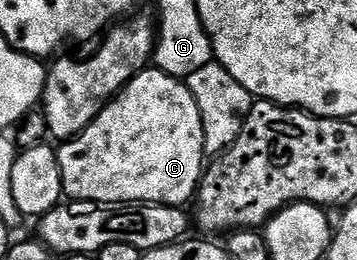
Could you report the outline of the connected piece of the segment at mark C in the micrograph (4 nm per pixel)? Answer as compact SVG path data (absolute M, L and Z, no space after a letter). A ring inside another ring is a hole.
M149 68L141 72L138 76L130 79L126 85L120 89L119 94L104 107L98 117L81 134L74 138L69 138L63 143L64 147L59 147L60 171L62 172L62 184L64 194L69 199L77 202L123 202L125 204L143 204L153 202L159 206L187 207L195 199L197 190L200 189L200 179L204 177L206 169L206 155L204 153L204 133L202 132L202 116L198 112L198 104L194 104L194 96L190 88L179 78L172 78L166 72L155 68Z

